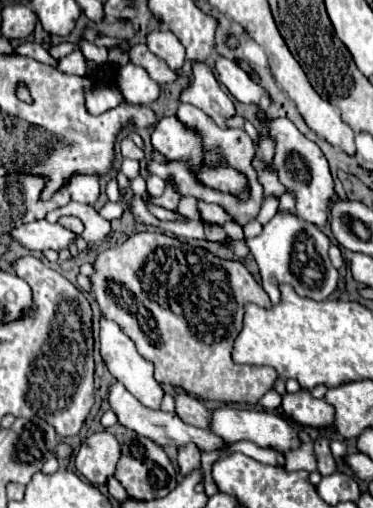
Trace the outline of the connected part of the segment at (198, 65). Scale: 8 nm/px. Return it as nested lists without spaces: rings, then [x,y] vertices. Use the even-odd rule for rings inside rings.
[[[192,61],[192,71],[194,71],[194,81],[190,87],[186,87],[180,95],[184,103],[192,103],[194,107],[202,109],[206,115],[214,119],[216,125],[226,127],[224,119],[236,115],[234,103],[230,97],[220,89],[214,73],[210,67],[202,61]]]

